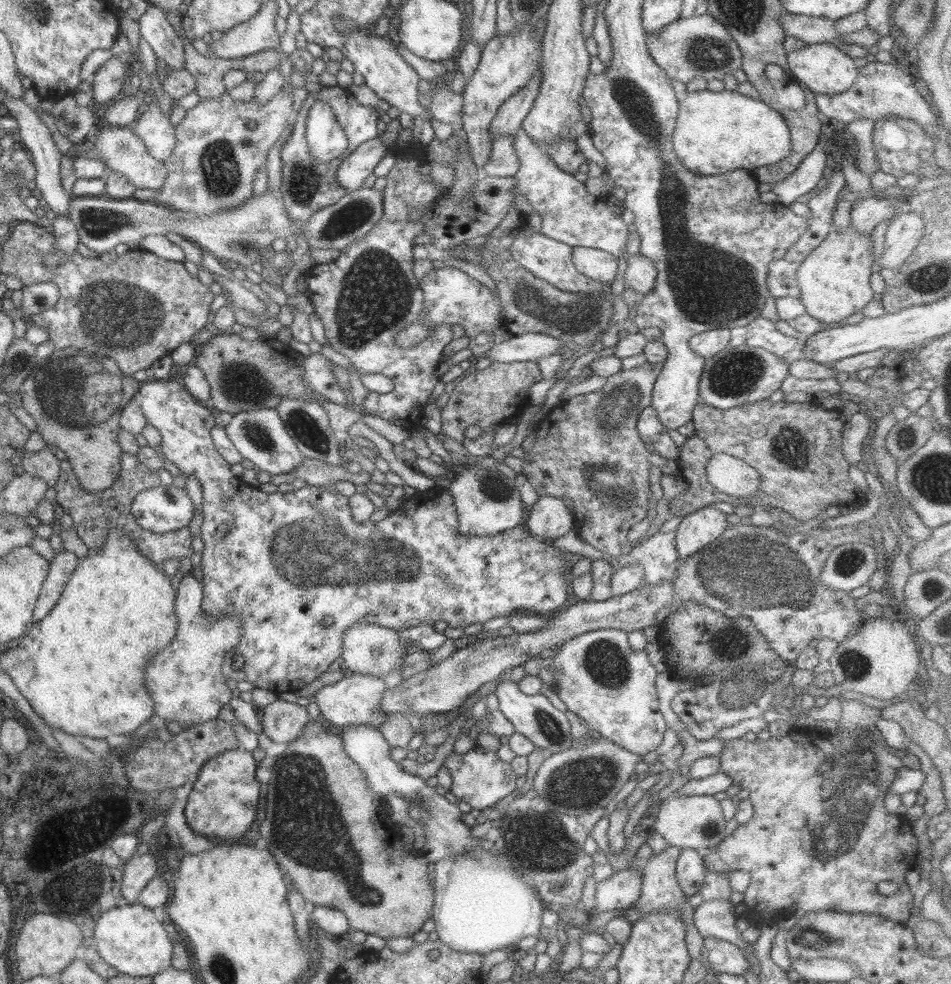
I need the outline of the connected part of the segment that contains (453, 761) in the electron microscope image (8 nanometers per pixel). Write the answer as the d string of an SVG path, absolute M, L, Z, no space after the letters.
M475 745L474 748L460 755L452 752L443 759L442 764L446 765L452 778L448 791L458 800L469 804L471 809L481 811L495 804L496 800L501 800L503 796L517 792L515 788L517 776L511 770L509 763L499 760L495 752L483 749L481 746Z

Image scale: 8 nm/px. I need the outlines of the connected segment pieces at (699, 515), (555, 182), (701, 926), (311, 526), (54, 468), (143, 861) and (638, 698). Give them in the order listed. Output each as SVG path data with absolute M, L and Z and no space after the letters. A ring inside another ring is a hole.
M712 506L686 515L674 530L674 543L679 559L687 558L714 542L729 528L725 514Z
M521 129L513 136L513 148L518 160L518 169L513 176L516 189L521 196L525 196L527 204L533 208L534 212L541 218L540 233L551 240L566 244L569 247L593 248L602 252L607 252L611 256L626 259L625 243L629 229L623 225L621 218L615 216L611 208L605 203L605 198L591 196L587 194L584 184L577 181L573 174L564 173L553 164L553 161L536 145Z
M705 900L693 909L693 926L702 939L715 939L731 944L741 950L748 966L754 964L754 961L748 961L747 952L753 954L759 964L759 958L753 953L753 946L741 939L740 932L735 927L736 918L731 901Z
M147 379L142 382L134 396L136 405L140 408L146 424L157 430L160 438L161 456L168 460L173 466L179 469L179 474L183 477L193 476L201 485L202 503L201 514L203 522L200 526L200 537L203 541L203 550L200 556L199 569L203 578L201 578L202 588L202 612L209 618L228 618L234 616L238 622L238 642L223 657L220 671L226 679L236 682L250 682L255 688L261 690L270 690L275 695L292 697L301 693L305 684L313 682L317 676L323 674L329 668L329 664L341 656L341 641L344 632L354 624L375 624L379 627L385 627L389 630L403 631L405 628L420 625L429 622L433 624L437 620L443 620L445 624L453 628L465 628L469 624L482 624L495 618L495 616L508 616L512 613L535 613L538 616L547 616L561 608L567 597L567 585L565 579L572 576L570 565L572 559L560 555L553 546L540 543L533 536L529 535L522 524L515 528L509 528L493 536L465 536L457 530L457 514L453 507L451 495L445 489L431 488L427 491L413 492L411 499L404 503L398 509L391 512L378 523L355 523L349 513L348 499L339 495L337 492L323 491L323 488L305 486L299 490L293 490L286 494L275 492L266 494L257 487L249 488L244 486L239 477L233 476L229 471L230 465L219 456L217 450L213 447L210 431L214 425L214 417L209 410L205 409L202 402L194 399L178 380L166 379ZM219 526L229 526L227 535L220 535L217 531ZM325 616L333 619L333 622L327 627L322 625ZM229 656L242 656L245 660L244 665L239 670L231 670L233 658Z
M45 446L39 451L27 452L22 447L19 451L23 452L20 462L24 472L41 479L47 484L47 488L53 487L60 473L60 461L49 451L49 448Z
M147 852L141 855L131 855L120 867L122 875L120 887L121 899L124 898L128 904L135 903L139 891L156 875L155 870L157 870L157 864L153 859L153 855Z
M599 629L584 632L579 636L574 636L569 640L566 640L560 645L559 653L557 653L550 664L550 670L552 672L553 680L551 688L555 694L559 697L559 700L563 702L567 711L572 712L575 716L583 722L588 729L591 729L596 734L599 734L602 738L610 740L613 744L616 744L619 748L632 752L637 756L642 756L645 753L654 751L659 746L663 733L667 731L666 724L664 723L662 714L658 708L658 700L656 697L656 688L654 687L656 674L660 671L660 665L654 665L650 662L648 654L644 650L632 650L627 643L627 633L617 629Z

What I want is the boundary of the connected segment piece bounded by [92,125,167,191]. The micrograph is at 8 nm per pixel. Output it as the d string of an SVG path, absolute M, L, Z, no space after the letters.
M127 126L102 127L95 133L93 140L93 151L97 152L98 159L104 164L104 168L120 174L132 184L134 188L145 188L145 190L157 190L165 180L167 169L162 162L151 158L147 154L143 141L134 135Z

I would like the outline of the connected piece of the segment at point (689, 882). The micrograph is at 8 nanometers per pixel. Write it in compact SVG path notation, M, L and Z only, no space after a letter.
M680 849L674 864L674 875L685 897L693 896L698 892L703 884L705 871L702 857L695 850Z

